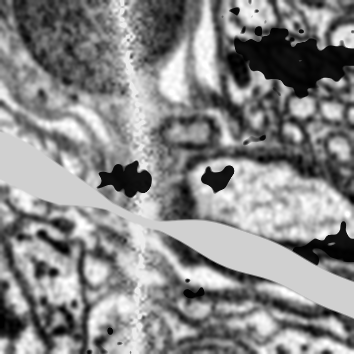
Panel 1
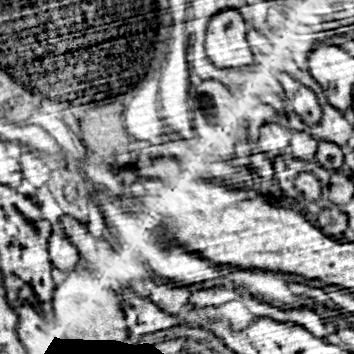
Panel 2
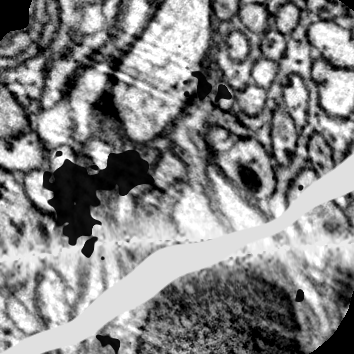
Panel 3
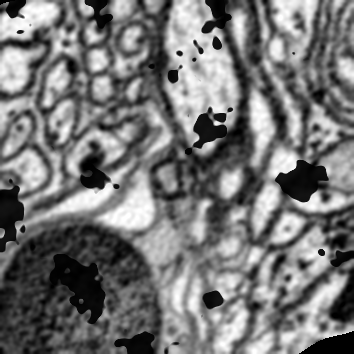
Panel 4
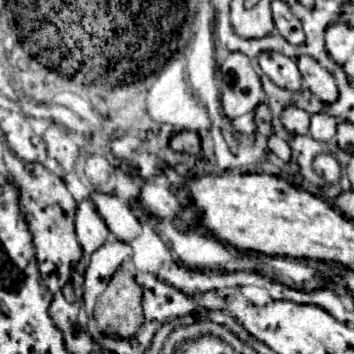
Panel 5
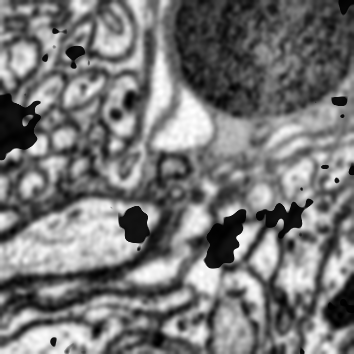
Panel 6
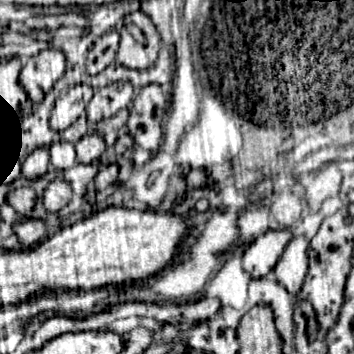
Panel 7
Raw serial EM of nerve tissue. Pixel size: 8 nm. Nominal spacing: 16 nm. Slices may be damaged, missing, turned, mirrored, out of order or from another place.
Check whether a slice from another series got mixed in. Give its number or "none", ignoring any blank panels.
none

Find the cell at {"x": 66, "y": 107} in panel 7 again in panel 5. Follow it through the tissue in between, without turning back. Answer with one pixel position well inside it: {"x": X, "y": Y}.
{"x": 321, "y": 82}

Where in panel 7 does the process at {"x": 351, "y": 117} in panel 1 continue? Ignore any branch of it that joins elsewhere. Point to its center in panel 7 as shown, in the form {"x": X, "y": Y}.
{"x": 34, "y": 166}

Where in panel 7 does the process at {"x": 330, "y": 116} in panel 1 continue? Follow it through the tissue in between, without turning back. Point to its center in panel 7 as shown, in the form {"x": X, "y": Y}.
{"x": 62, "y": 156}

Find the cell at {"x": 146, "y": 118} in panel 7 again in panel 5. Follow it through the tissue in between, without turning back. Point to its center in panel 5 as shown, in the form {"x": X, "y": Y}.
{"x": 243, "y": 92}

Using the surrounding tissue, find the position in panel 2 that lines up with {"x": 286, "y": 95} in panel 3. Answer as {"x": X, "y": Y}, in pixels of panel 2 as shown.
{"x": 299, "y": 108}

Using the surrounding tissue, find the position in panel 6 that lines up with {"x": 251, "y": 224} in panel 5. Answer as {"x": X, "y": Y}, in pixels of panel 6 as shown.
{"x": 104, "y": 246}

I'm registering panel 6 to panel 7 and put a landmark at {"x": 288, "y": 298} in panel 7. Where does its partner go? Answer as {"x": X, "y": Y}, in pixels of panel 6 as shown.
{"x": 262, "y": 286}

